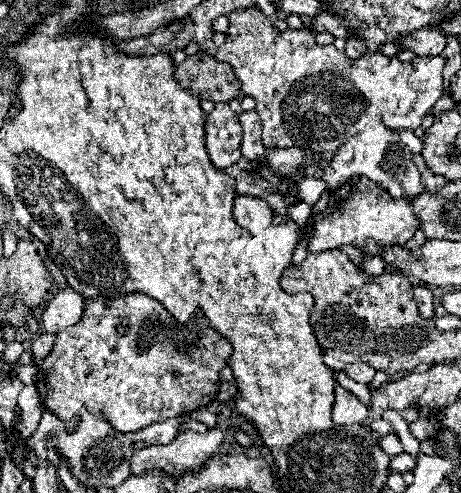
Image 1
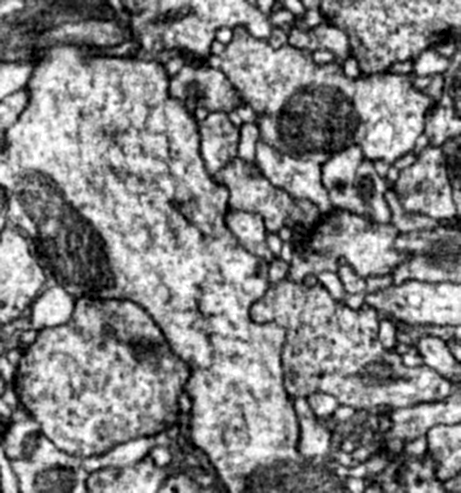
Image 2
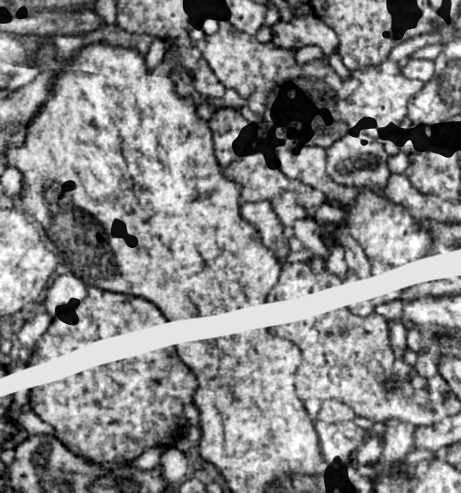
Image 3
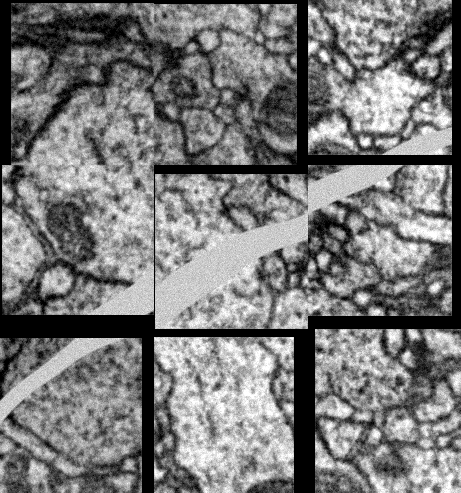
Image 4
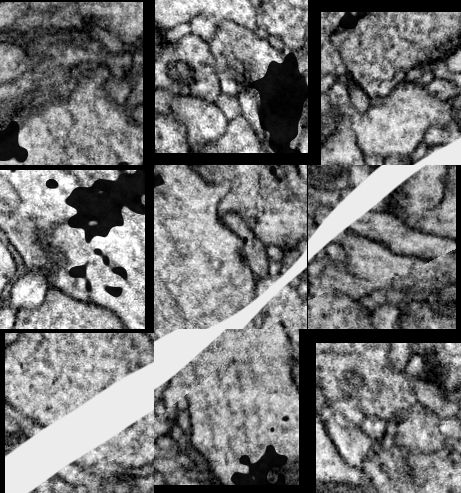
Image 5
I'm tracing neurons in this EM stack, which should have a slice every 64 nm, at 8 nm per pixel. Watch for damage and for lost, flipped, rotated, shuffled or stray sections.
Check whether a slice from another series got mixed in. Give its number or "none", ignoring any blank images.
none

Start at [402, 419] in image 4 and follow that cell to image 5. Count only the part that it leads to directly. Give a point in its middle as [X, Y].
[416, 429]

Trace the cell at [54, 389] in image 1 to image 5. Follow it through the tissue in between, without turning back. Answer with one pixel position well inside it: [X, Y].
[81, 367]

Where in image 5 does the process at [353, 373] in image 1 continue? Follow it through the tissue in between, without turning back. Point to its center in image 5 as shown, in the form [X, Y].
[347, 407]

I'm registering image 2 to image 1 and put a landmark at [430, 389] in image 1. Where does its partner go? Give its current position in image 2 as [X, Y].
[392, 427]

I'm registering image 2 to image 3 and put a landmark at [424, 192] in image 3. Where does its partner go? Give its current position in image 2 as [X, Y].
[415, 210]

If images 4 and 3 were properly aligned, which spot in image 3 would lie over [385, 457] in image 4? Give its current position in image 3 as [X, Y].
[387, 464]

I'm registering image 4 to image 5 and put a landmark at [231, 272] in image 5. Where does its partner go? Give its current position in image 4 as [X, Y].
[253, 291]

